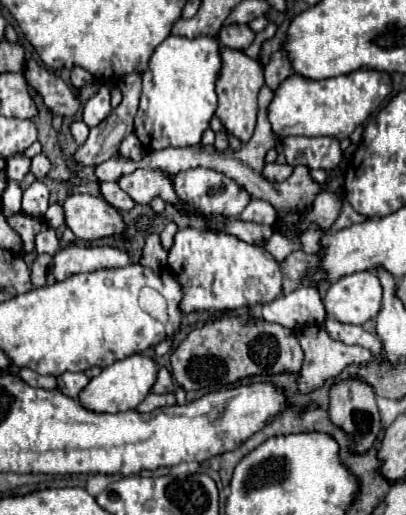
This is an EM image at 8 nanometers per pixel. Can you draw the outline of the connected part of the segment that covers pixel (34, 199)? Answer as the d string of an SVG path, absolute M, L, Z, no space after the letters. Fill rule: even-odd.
M34 182L30 188L24 190L22 196L22 214L30 218L44 218L44 212L48 210L48 188L42 182Z

